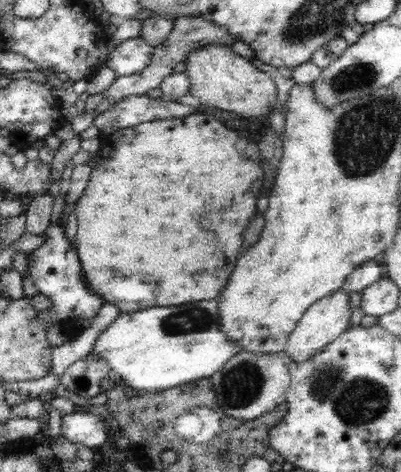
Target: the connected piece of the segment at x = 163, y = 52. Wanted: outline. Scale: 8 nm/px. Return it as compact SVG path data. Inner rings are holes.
M179 17L177 21L174 21L174 27L169 33L169 37L163 43L154 47L151 63L143 71L131 75L117 76L110 87L100 93L104 95L104 99L117 102L129 97L145 96L150 89L159 87L159 83L167 75L171 75L174 72L177 63L183 62L185 55L197 46L211 43L230 45L235 43L235 41L240 41L240 39L231 38L231 34L225 28L219 25L215 26L213 22L200 18Z

